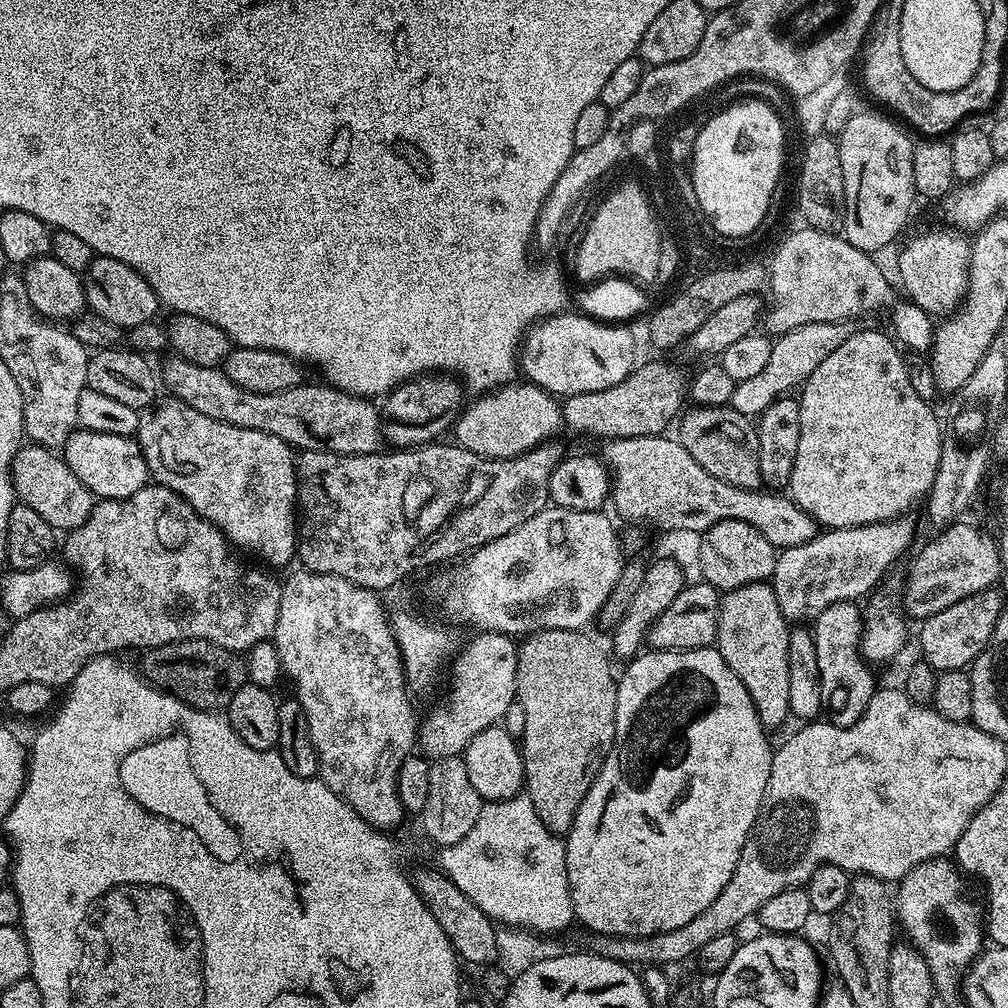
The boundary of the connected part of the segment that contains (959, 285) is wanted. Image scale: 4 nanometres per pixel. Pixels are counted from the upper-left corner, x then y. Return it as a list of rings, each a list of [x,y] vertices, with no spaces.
[[[943,227],[918,233],[896,260],[905,297],[933,318],[947,317],[960,307],[968,291],[968,260],[972,256],[969,237],[964,237],[963,231]]]

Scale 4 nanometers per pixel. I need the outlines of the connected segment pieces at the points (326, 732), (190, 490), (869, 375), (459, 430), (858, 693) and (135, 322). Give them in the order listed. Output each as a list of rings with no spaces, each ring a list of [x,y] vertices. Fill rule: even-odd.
[[[299,570],[287,581],[283,581],[280,589],[280,605],[278,606],[278,626],[274,643],[280,655],[280,667],[292,679],[292,684],[296,687],[295,699],[306,710],[306,720],[310,726],[310,736],[314,742],[314,748],[320,759],[319,779],[323,780],[326,787],[334,790],[342,799],[350,805],[365,822],[371,824],[373,828],[381,830],[392,830],[396,828],[406,818],[406,811],[402,804],[402,798],[398,798],[398,770],[406,758],[413,755],[418,744],[418,716],[412,709],[412,700],[408,682],[404,674],[404,660],[400,657],[400,647],[396,641],[396,636],[392,632],[392,621],[389,609],[384,609],[384,604],[380,601],[381,593],[371,588],[350,582],[346,578],[338,578],[334,574],[322,574],[321,572],[310,572]]]
[[[160,398],[140,412],[138,443],[146,458],[148,475],[153,481],[181,496],[197,514],[216,527],[229,545],[253,552],[268,564],[288,564],[298,552],[296,540],[296,480],[298,460],[291,444],[262,430],[246,430],[230,426],[214,418],[206,418],[175,398]]]
[[[853,331],[852,336],[846,338],[846,342],[842,342],[842,346],[838,346],[838,350],[834,350],[834,354],[829,355],[826,358],[826,362],[822,362],[818,366],[818,370],[814,370],[814,374],[810,374],[810,378],[798,392],[798,399],[800,401],[800,433],[798,434],[798,454],[794,458],[794,470],[792,471],[792,479],[790,481],[790,489],[792,488],[790,499],[802,510],[806,510],[806,514],[814,517],[817,525],[823,526],[825,529],[882,524],[886,520],[903,517],[907,513],[904,511],[919,496],[920,499],[927,497],[940,465],[941,421],[940,424],[936,421],[936,416],[932,413],[933,405],[927,400],[918,398],[918,393],[914,391],[914,386],[910,386],[909,361],[906,359],[905,353],[898,347],[897,341],[887,331],[885,332]]]
[[[509,382],[475,397],[472,405],[461,411],[454,425],[455,443],[479,456],[509,460],[523,452],[539,449],[551,436],[562,431],[561,401],[551,392],[531,382]]]
[[[855,603],[832,604],[814,621],[814,639],[818,650],[818,670],[825,689],[841,688],[848,695],[848,705],[841,712],[830,716],[830,723],[839,728],[849,728],[868,707],[870,698],[878,691],[878,683],[872,677],[873,669],[860,653],[860,635],[864,629],[862,612]]]
[[[93,255],[82,279],[84,302],[91,315],[106,318],[106,322],[114,322],[114,326],[121,330],[131,330],[155,321],[158,316],[156,311],[161,311],[162,305],[150,282],[146,282],[146,278],[142,278],[138,270],[126,266],[126,262],[118,262],[118,258]]]

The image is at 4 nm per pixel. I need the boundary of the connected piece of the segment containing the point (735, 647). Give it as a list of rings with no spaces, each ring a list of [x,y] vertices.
[[[771,583],[747,584],[741,588],[725,591],[719,597],[719,607],[716,614],[716,638],[714,647],[722,654],[722,658],[738,674],[742,686],[750,694],[756,707],[756,713],[764,723],[765,729],[773,730],[784,719],[789,719],[788,703],[790,702],[790,673],[786,671],[786,650],[788,649],[789,621],[780,612],[778,598],[774,594]]]

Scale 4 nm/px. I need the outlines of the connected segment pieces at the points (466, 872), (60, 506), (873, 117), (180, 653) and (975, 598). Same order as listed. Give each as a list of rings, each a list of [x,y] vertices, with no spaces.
[[[527,794],[485,803],[478,814],[478,822],[474,822],[474,830],[470,830],[462,842],[451,845],[450,852],[460,856],[460,868],[450,872],[452,881],[466,898],[472,899],[478,907],[490,910],[493,921],[501,920],[501,925],[515,926],[533,934],[560,934],[556,932],[573,923],[564,840],[538,818],[538,810],[534,810],[534,802],[530,802]]]
[[[25,443],[12,459],[12,490],[19,503],[30,506],[54,530],[71,530],[86,522],[92,513],[94,497],[92,491],[70,470],[63,455],[41,444]]]
[[[857,111],[838,135],[845,179],[842,235],[852,246],[869,254],[878,253],[879,248],[886,247],[907,226],[912,203],[918,200],[912,161],[913,137],[908,137],[909,133],[895,119],[884,116]]]
[[[179,640],[163,644],[157,648],[149,648],[138,663],[138,671],[153,688],[161,688],[186,702],[192,708],[199,708],[201,712],[215,712],[227,709],[230,698],[242,690],[242,686],[249,683],[248,670],[245,661],[239,655],[209,640]]]
[[[995,587],[988,588],[985,592],[962,598],[962,602],[954,602],[954,606],[946,606],[946,610],[927,617],[920,628],[923,663],[939,674],[950,670],[964,670],[975,662],[992,637],[994,626],[1006,606],[1003,594],[996,591]]]

